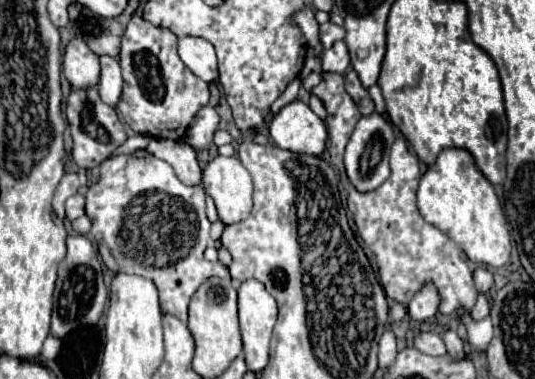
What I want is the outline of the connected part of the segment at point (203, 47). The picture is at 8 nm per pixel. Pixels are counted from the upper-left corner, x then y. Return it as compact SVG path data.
M182 37L178 39L178 55L196 77L218 83L218 61L212 43L198 37Z

